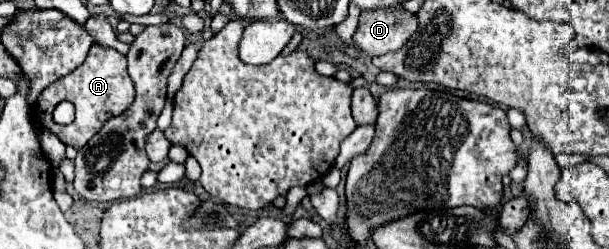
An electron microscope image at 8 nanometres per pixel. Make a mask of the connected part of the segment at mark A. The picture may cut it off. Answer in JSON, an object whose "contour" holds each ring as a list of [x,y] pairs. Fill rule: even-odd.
{"contour":[[[95,44],[79,68],[75,68],[71,74],[67,74],[59,80],[55,80],[51,86],[47,86],[37,96],[37,100],[31,108],[31,114],[33,114],[31,118],[33,118],[33,124],[39,126],[41,130],[51,130],[63,144],[69,144],[79,150],[99,132],[99,128],[109,118],[123,114],[123,110],[127,110],[127,106],[131,106],[133,98],[135,98],[135,88],[127,74],[127,58],[113,48]],[[63,100],[73,102],[75,110],[77,110],[75,120],[69,126],[61,126],[61,124],[53,122],[53,108]]]}

